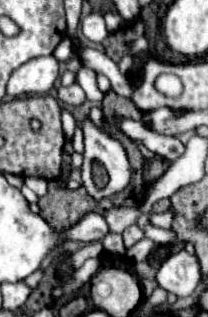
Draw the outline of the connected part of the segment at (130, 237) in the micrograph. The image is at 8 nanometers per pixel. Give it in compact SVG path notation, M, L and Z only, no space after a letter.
M130 226L130 228L126 228L126 230L122 232L122 236L124 236L124 246L130 248L130 246L134 246L138 240L144 238L144 232L142 232L138 226Z

